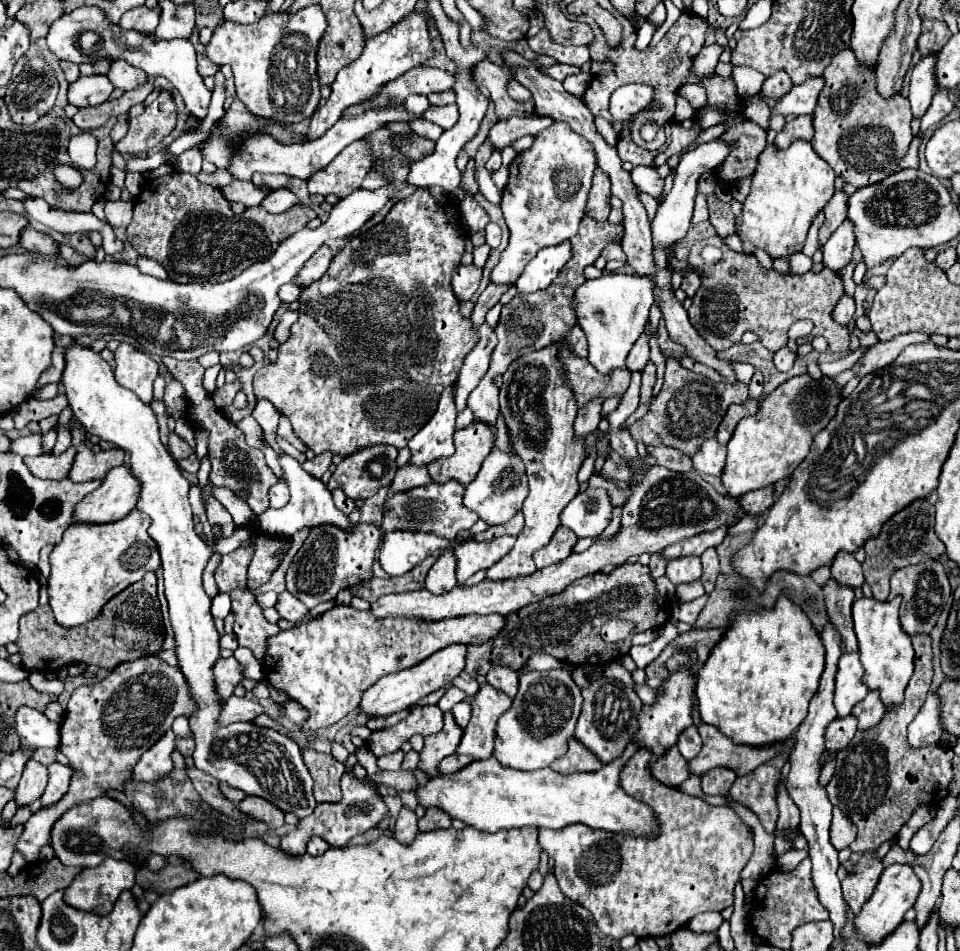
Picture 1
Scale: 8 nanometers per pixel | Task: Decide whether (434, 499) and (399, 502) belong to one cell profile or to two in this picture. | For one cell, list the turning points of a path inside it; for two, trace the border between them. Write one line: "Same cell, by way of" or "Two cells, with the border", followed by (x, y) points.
Same cell, by way of (418, 505)

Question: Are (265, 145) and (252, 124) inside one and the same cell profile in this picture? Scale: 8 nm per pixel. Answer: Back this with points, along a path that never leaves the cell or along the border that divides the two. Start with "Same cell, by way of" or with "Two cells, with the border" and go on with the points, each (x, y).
Two cells, with the border (229, 171), (235, 154), (240, 154), (241, 146), (248, 137), (271, 135), (282, 145), (300, 144), (309, 140)

